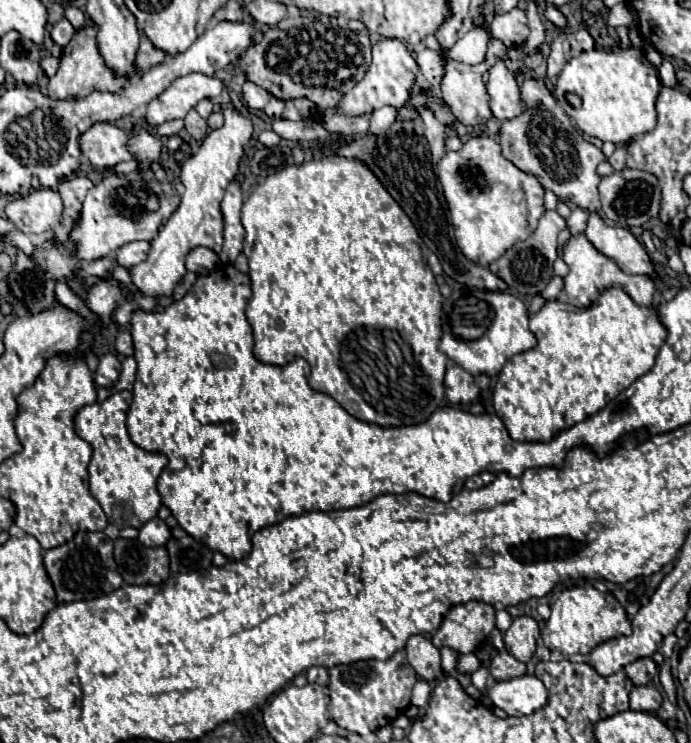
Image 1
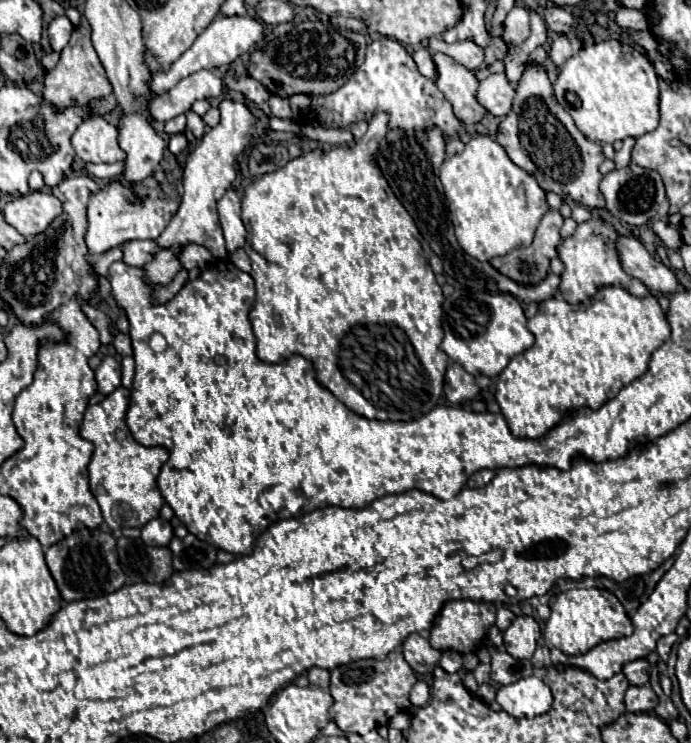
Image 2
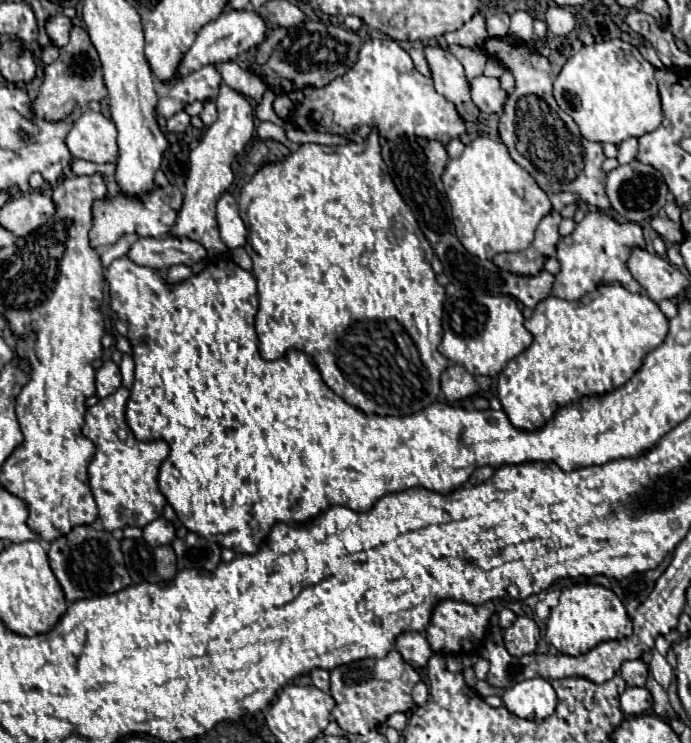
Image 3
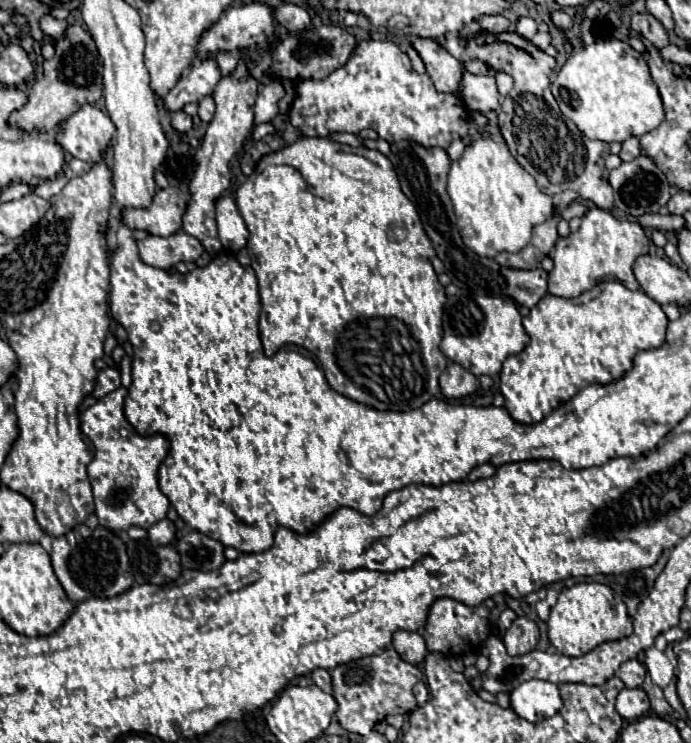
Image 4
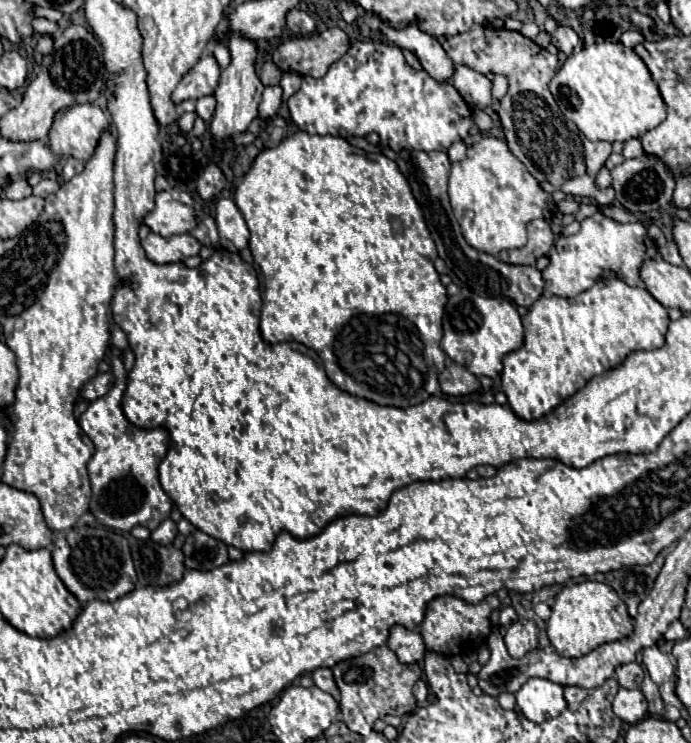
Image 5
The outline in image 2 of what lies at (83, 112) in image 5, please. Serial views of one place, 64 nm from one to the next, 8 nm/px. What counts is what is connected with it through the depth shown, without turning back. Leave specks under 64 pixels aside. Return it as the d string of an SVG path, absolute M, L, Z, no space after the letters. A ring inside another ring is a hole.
M98 114L86 116L70 142L84 162L122 162L126 158L118 146L118 128Z

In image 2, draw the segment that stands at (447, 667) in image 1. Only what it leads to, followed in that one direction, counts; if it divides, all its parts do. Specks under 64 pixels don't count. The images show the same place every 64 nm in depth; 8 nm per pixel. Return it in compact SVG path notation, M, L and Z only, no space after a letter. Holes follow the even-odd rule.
M451 650L442 652L439 665L449 674L454 674L458 672L463 666L462 655Z

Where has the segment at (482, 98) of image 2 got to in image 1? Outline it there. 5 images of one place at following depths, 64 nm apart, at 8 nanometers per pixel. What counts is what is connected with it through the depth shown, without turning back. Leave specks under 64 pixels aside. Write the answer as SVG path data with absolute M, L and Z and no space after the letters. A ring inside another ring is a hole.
M500 60L492 66L492 72L486 82L486 92L490 98L492 114L498 120L508 120L518 116L524 110L524 104L520 100L520 88L516 78L510 74L510 70Z

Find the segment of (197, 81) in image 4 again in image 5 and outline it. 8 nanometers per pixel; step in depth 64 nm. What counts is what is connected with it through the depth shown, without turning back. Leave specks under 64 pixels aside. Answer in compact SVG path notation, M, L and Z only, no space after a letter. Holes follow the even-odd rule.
M204 56L180 80L180 84L176 86L176 90L172 94L172 100L182 102L186 98L198 100L202 96L208 96L216 90L218 80L220 80L220 66L218 66L216 58L214 56Z

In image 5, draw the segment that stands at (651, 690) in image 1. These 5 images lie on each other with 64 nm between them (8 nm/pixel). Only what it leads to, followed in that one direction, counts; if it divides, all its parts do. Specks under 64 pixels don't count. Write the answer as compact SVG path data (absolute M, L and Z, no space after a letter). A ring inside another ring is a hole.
M620 688L614 702L612 702L612 710L622 722L636 724L648 714L648 704L646 704L646 698L640 690Z

